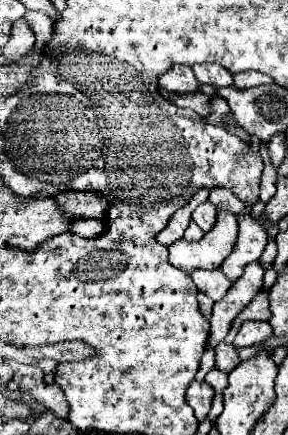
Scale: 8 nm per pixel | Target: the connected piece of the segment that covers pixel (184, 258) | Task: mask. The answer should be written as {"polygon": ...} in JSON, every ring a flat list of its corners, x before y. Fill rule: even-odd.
{"polygon":[[219,211,217,225,205,233,201,241,187,243,185,239,179,239,169,245,169,263,187,273,193,273,195,269,217,269,232,252,237,235,237,217]]}

